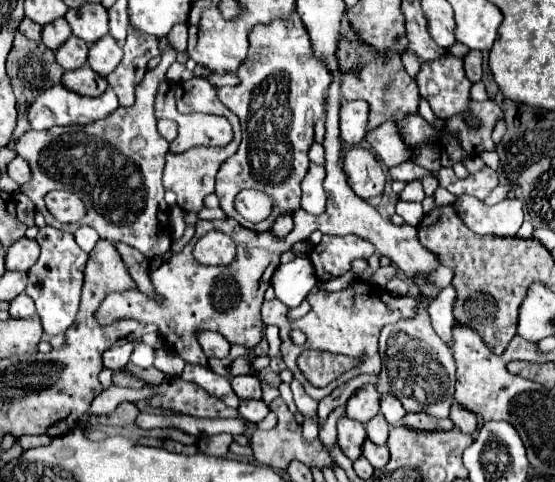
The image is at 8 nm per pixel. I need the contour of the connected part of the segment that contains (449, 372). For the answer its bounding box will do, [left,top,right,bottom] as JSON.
[378,297,456,417]

